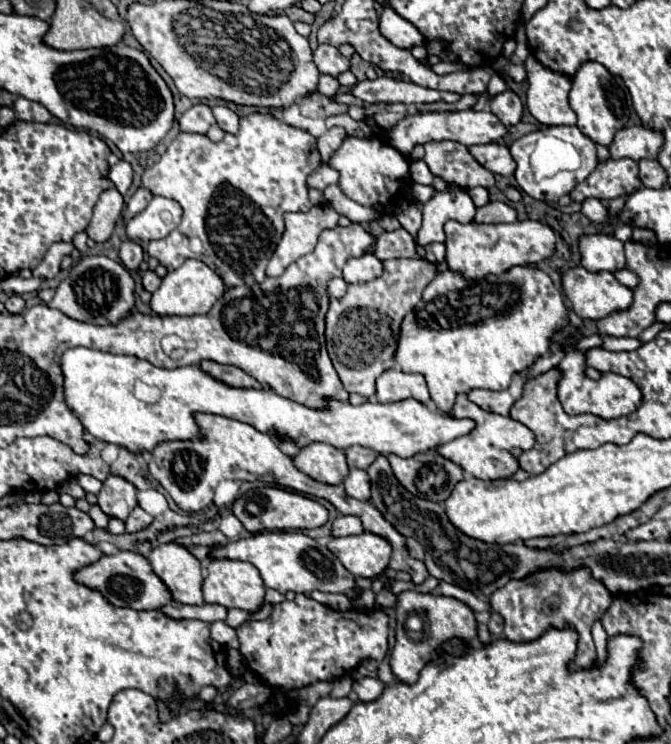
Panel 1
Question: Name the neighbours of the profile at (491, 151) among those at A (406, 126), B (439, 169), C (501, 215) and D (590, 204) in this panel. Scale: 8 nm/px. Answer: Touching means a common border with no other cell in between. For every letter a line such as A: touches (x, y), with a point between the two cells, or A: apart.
A: touches (484, 143)
B: touches (479, 162)
C: apart
D: apart

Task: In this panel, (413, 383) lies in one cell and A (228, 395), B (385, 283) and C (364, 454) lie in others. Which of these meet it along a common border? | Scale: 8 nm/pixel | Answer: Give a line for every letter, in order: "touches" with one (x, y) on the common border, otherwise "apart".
A: touches (401, 399)
B: touches (378, 377)
C: apart

